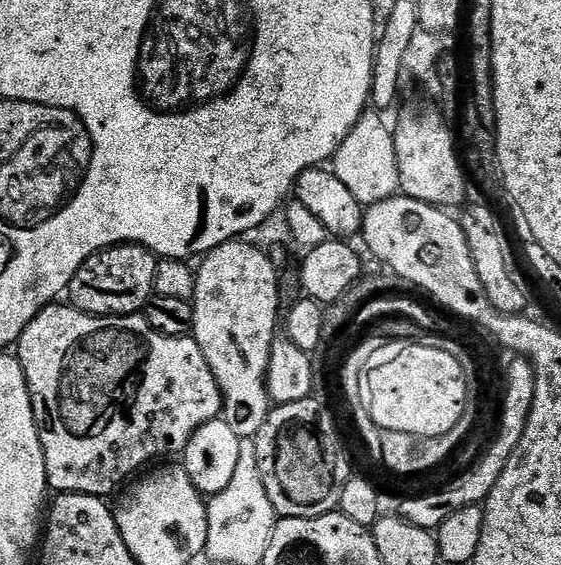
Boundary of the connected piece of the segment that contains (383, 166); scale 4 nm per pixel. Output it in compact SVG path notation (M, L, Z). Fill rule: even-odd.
M374 109L364 111L333 156L333 172L362 205L380 203L400 190L395 137L383 119L386 118Z

